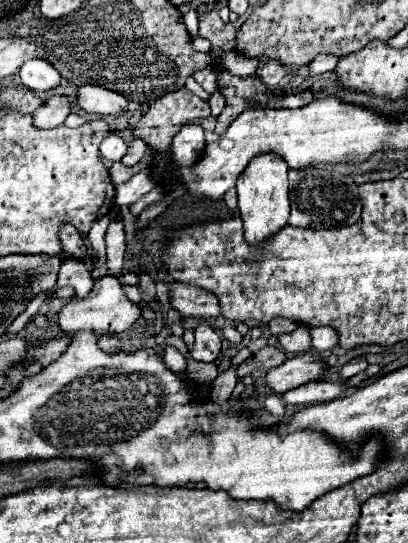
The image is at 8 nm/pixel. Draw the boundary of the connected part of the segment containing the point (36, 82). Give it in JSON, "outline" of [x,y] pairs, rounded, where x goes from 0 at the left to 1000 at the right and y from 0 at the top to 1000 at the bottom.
{"outline":[[[103,107],[64,110],[49,125],[54,155],[88,169],[113,169],[137,162],[147,155],[147,144],[152,140],[142,140],[142,129],[118,110],[103,110]]]}

